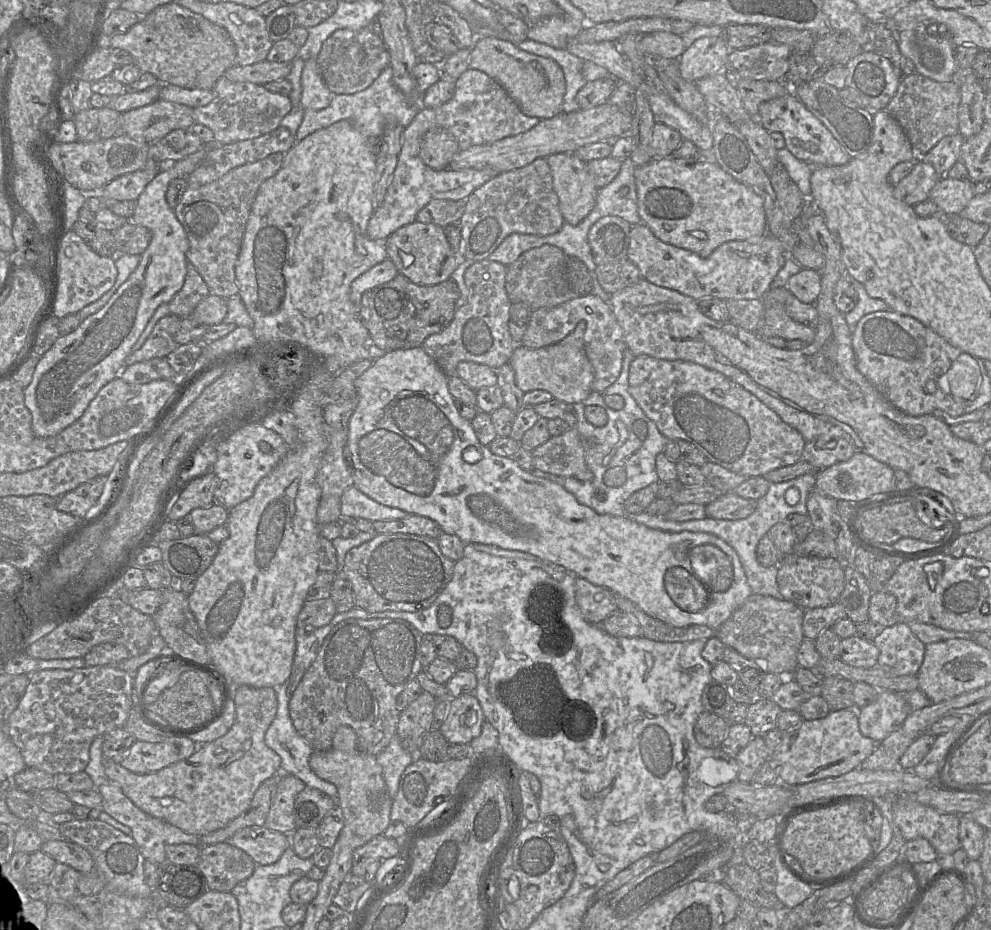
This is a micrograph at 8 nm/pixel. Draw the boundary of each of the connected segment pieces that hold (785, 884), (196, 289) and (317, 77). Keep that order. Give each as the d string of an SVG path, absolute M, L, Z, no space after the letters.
M775 858L772 867L777 874L777 884L774 893L782 902L785 909L792 909L798 906L814 892L807 884L793 876L782 865L779 858Z
M188 262L184 285L168 303L170 314L180 318L191 316L196 306L209 294L204 279L197 269Z
M315 58L304 62L301 106L306 110L322 110L331 103L332 93L326 86Z

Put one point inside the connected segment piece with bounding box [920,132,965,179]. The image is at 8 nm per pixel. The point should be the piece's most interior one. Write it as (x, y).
(946, 152)

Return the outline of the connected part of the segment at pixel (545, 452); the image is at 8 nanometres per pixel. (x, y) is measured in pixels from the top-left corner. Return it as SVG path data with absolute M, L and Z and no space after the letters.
M575 427L561 435L551 436L531 453L534 467L543 472L580 481L593 479L585 461L583 440Z

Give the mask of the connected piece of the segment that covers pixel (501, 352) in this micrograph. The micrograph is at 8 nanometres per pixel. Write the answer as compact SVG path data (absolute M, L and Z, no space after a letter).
M489 259L473 262L465 271L468 289L465 305L456 310L451 323L440 333L429 336L422 348L437 363L447 377L458 377L460 362L475 362L497 370L509 363L515 346L510 331L511 302L506 292L507 266Z

